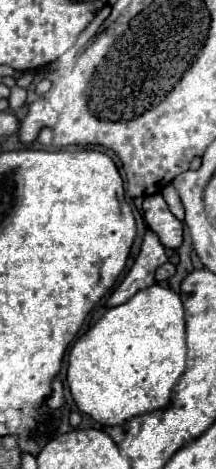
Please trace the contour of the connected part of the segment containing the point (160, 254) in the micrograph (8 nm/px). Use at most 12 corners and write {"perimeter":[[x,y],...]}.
{"perimeter":[[149,229],[107,309],[69,351],[101,425],[167,409],[185,373],[183,303],[155,283]]}

